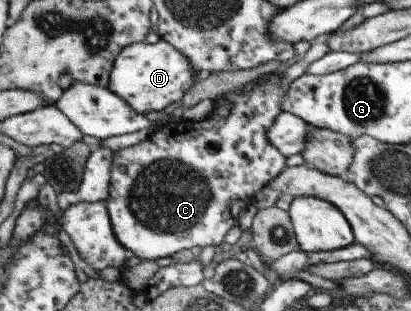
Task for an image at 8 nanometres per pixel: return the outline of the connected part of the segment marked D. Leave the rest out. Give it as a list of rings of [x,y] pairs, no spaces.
[[[161,39],[155,44],[134,43],[126,47],[117,60],[108,88],[131,104],[141,115],[148,112],[166,110],[170,104],[184,98],[197,80],[204,75],[198,74],[189,58],[173,44]]]

